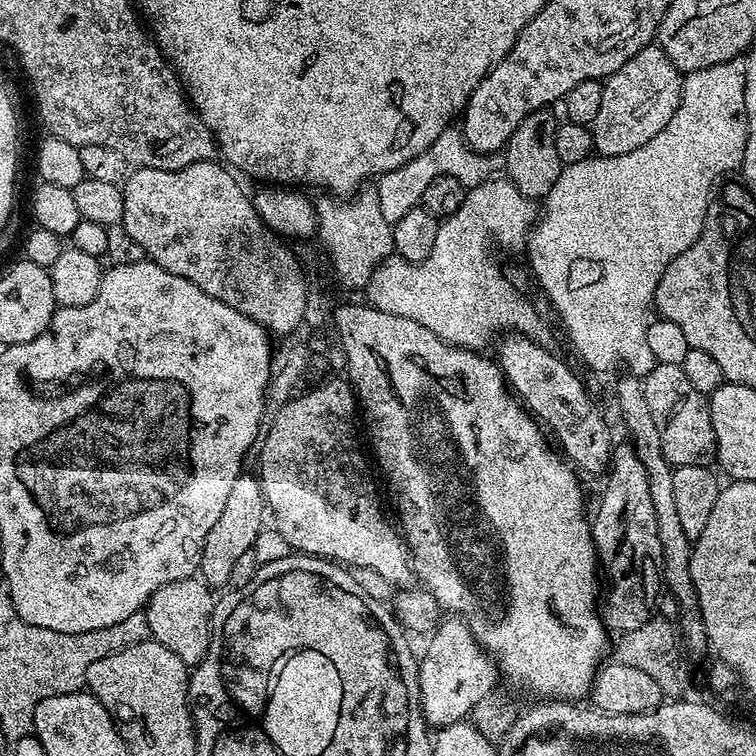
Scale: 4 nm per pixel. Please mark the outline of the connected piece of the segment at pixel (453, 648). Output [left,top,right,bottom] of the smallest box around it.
[416,616,500,728]

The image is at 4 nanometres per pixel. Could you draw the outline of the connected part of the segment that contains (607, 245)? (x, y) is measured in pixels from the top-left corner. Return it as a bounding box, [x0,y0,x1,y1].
[526,58,748,377]

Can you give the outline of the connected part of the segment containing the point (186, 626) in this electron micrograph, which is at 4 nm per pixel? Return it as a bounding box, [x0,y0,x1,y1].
[146,578,214,666]

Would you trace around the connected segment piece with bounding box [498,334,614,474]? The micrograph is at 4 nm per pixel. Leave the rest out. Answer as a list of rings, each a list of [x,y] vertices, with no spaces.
[[[508,334],[500,342],[498,363],[509,389],[549,433],[552,431],[556,435],[559,451],[581,473],[607,473],[612,462],[614,439],[603,414],[588,397],[583,382],[558,357],[536,344],[540,342],[531,336]]]

